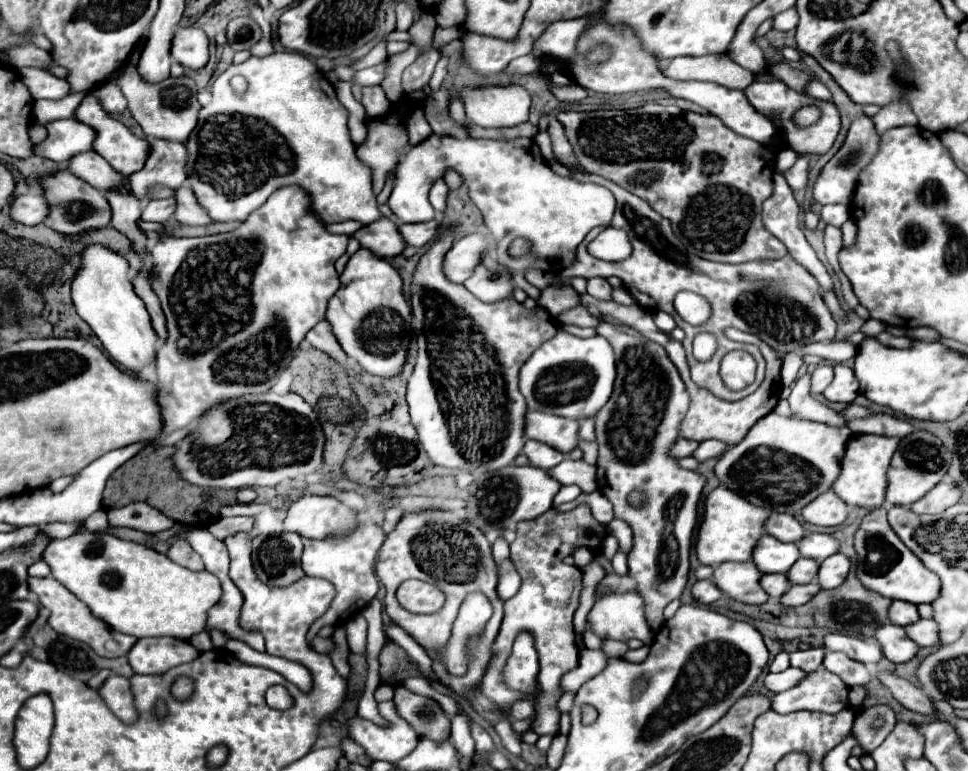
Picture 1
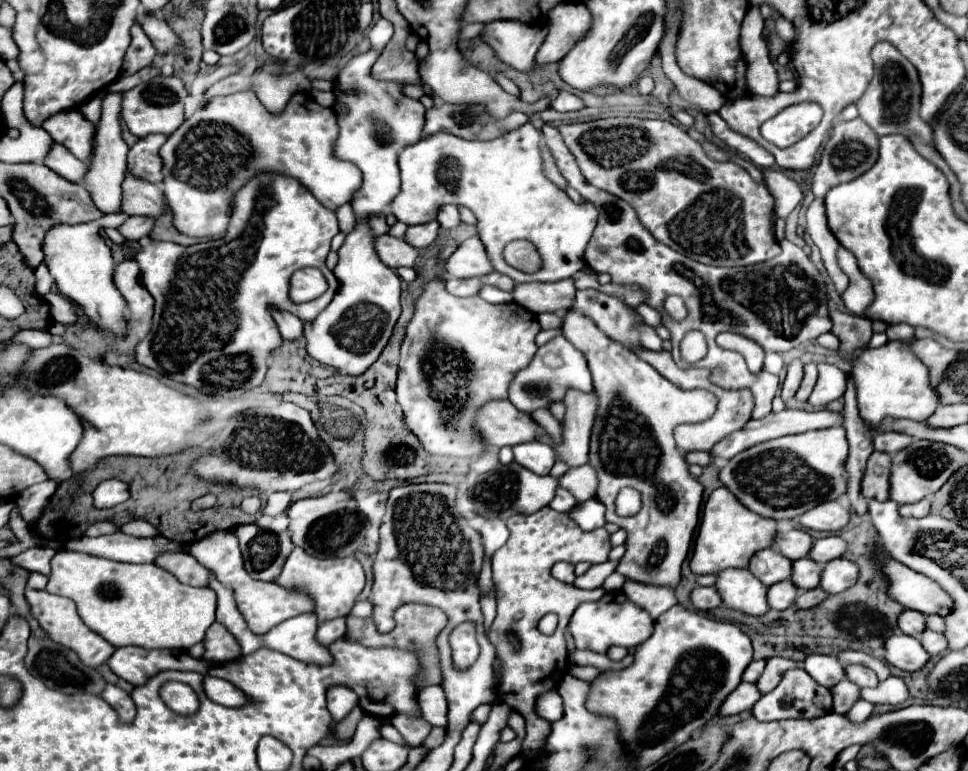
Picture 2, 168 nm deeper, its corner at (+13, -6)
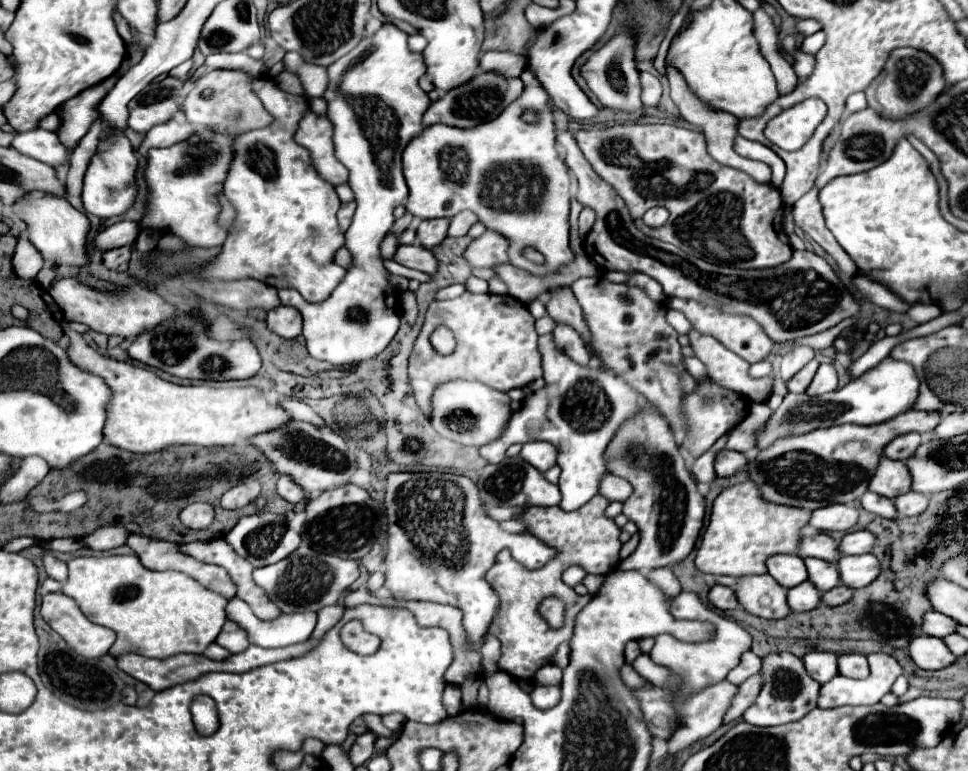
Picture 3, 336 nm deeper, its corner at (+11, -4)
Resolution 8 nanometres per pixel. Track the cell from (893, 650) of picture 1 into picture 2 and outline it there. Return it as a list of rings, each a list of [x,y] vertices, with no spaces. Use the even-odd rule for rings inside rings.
[[[896,634],[886,640],[886,660],[902,670],[920,670],[928,664],[930,654],[924,650],[918,638]]]

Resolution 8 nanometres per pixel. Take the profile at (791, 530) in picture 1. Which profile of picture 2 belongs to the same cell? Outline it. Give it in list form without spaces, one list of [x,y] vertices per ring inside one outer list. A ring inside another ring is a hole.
[[[804,530],[780,532],[776,536],[776,550],[790,560],[800,560],[800,558],[806,558],[810,554],[812,542],[814,542],[812,536]]]

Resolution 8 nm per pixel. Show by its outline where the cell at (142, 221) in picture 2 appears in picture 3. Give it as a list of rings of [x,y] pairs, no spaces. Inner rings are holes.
[[[118,222],[118,224],[102,230],[96,236],[94,246],[104,248],[104,250],[120,248],[120,246],[126,246],[126,244],[134,244],[138,234],[140,234],[140,224],[138,222]]]

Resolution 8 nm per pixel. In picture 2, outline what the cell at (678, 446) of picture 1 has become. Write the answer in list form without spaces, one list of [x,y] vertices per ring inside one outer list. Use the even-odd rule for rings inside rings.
[[[690,452],[690,454],[686,454],[686,462],[698,464],[698,466],[710,466],[714,460],[712,460],[710,452]]]

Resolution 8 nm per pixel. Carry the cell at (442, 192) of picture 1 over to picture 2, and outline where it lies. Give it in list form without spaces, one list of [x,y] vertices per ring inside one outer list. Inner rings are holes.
[[[442,206],[442,210],[438,212],[438,222],[440,222],[440,226],[442,226],[444,230],[450,230],[450,228],[462,224],[458,206]]]

